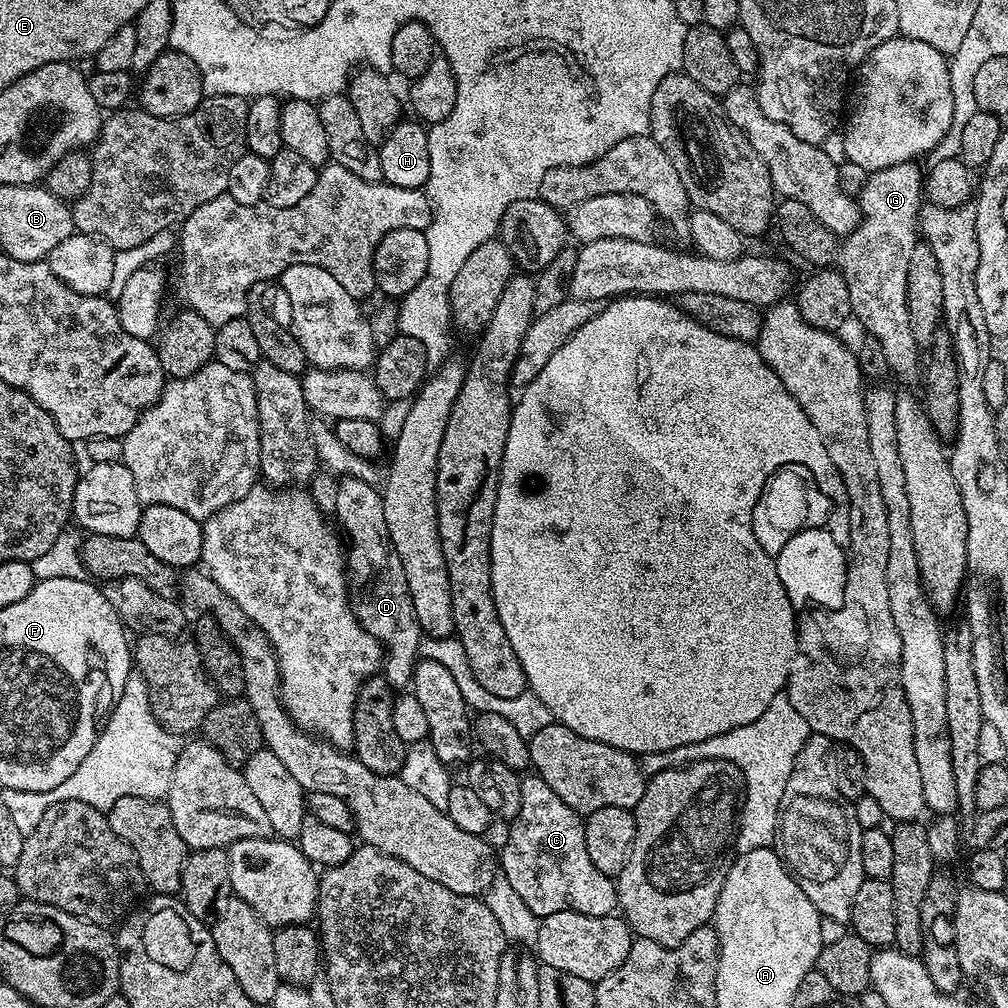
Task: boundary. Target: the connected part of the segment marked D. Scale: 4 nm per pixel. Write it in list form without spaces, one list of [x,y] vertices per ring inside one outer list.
[[[344,478],[338,484],[338,504],[335,512],[335,519],[340,519],[339,527],[346,537],[346,576],[350,581],[350,607],[356,616],[356,621],[364,627],[364,631],[374,634],[374,638],[379,640],[384,649],[384,659],[382,661],[382,675],[387,680],[388,685],[393,690],[404,690],[412,683],[412,669],[415,668],[420,656],[420,642],[422,633],[418,626],[418,614],[414,614],[414,602],[410,598],[410,590],[406,586],[406,570],[402,570],[402,558],[398,558],[398,550],[394,550],[394,542],[390,542],[390,530],[386,530],[386,514],[384,513],[384,498],[381,489],[375,483],[368,483],[364,480]]]

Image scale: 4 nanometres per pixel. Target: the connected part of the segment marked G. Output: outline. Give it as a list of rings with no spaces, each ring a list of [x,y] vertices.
[[[916,162],[890,166],[886,170],[871,173],[865,188],[858,197],[860,206],[860,224],[853,232],[848,233],[842,244],[838,257],[839,267],[846,278],[846,290],[850,290],[850,306],[852,316],[860,319],[860,324],[867,335],[878,338],[882,342],[882,354],[886,354],[889,373],[897,376],[904,384],[919,385],[922,380],[922,349],[914,342],[910,334],[910,314],[906,310],[908,297],[908,271],[910,270],[910,254],[914,254],[914,246],[918,242],[918,221],[924,195],[925,173],[920,172],[921,165]]]

